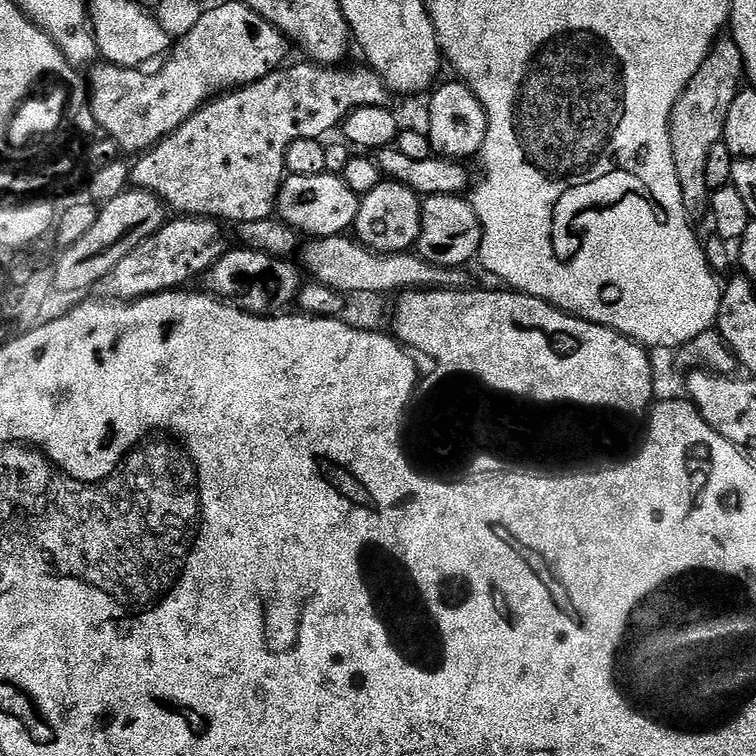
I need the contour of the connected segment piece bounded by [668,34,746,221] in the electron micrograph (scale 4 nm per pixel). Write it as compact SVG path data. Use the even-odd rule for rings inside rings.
M721 35L713 43L706 62L702 62L702 66L698 66L698 74L694 74L694 78L690 78L686 90L680 95L678 102L674 102L674 110L668 119L670 146L674 154L674 170L678 170L678 186L682 186L682 202L693 221L700 220L703 216L705 219L709 215L710 189L706 186L706 161L710 158L710 150L714 150L714 146L723 141L726 113L729 112L736 95L742 91L740 79L743 81L745 76L742 50L738 50L731 35Z

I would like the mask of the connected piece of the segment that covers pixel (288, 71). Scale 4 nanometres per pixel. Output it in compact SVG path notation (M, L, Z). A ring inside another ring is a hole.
M303 62L304 64L296 64L279 68L278 71L270 73L266 78L262 78L257 84L246 84L242 88L229 91L227 94L221 94L208 101L203 108L200 108L191 118L178 125L168 137L153 148L149 148L147 152L139 157L140 160L130 168L130 180L137 189L145 192L152 192L158 199L164 201L169 209L172 208L173 213L180 216L210 216L214 220L221 222L229 222L233 220L236 226L245 224L246 222L258 222L259 220L273 219L276 210L276 196L280 192L280 187L284 185L284 177L286 169L284 167L284 159L286 158L286 150L290 150L290 146L295 140L302 138L310 138L311 140L320 140L324 138L327 132L332 132L343 125L344 120L356 108L360 107L389 107L390 93L384 79L378 73L367 66L361 68L348 68L349 66L325 66L323 64L314 64L311 62Z

